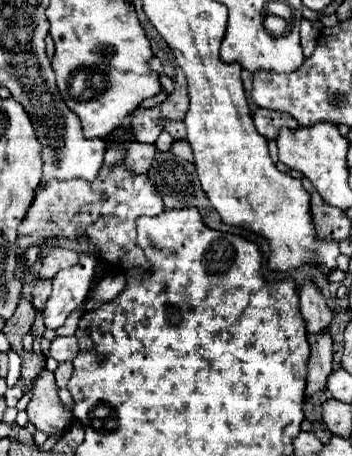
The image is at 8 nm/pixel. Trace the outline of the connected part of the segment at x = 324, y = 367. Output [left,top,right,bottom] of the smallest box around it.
[305,333,333,399]

